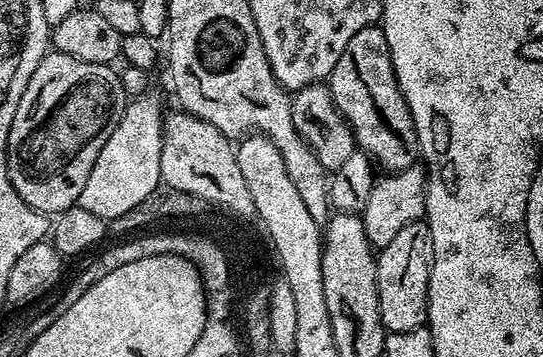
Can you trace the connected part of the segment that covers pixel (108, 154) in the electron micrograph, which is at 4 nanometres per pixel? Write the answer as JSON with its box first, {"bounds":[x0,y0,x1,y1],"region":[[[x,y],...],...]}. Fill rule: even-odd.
{"bounds":[77,94,162,222],"region":[[[137,94],[126,103],[123,114],[111,130],[111,138],[99,150],[91,174],[87,174],[87,186],[79,194],[77,204],[83,210],[91,210],[106,222],[112,222],[127,210],[135,210],[143,198],[147,198],[162,183],[160,174],[160,150],[162,135],[161,104],[150,94]]]}

